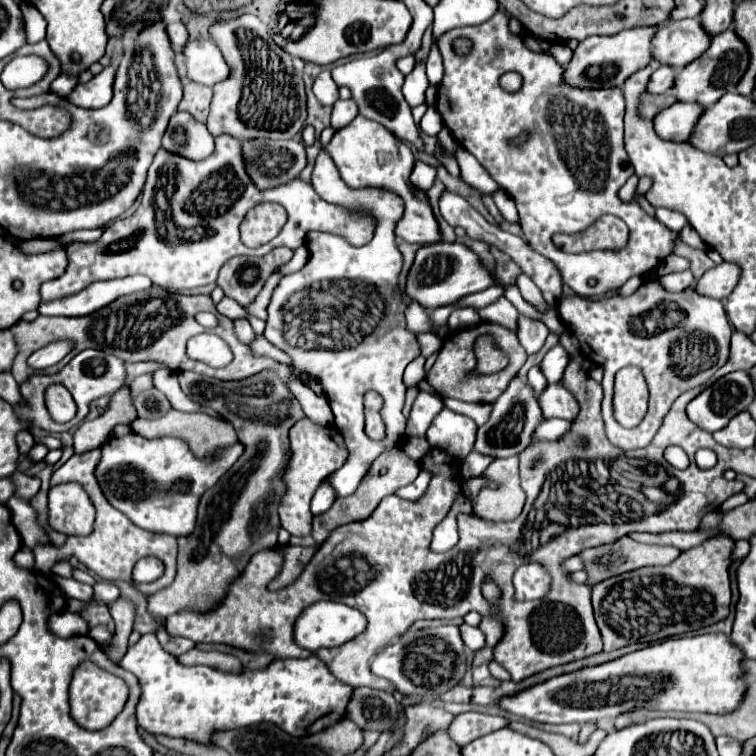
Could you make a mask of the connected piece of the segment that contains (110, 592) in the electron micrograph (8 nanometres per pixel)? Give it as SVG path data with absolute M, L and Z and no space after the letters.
M99 582L99 584L95 584L95 596L101 602L117 600L119 598L119 588L113 582Z

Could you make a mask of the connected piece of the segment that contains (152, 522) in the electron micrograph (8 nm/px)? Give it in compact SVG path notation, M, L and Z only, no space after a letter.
M129 434L123 438L109 438L103 444L103 456L95 476L109 504L123 512L135 526L179 538L195 530L201 496L217 484L241 454L243 446L237 442L215 450L211 456L197 458L179 438L147 440L139 434Z

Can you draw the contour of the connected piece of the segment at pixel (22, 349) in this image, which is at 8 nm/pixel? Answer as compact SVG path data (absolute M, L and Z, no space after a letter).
M151 286L149 290L141 290L137 294L129 294L129 296L121 296L117 298L117 302L111 302L109 306L87 314L87 316L77 316L77 318L51 318L51 316L39 316L35 322L17 322L17 326L11 326L11 332L15 334L17 346L19 346L19 354L15 358L13 364L13 376L17 378L17 382L25 382L25 378L33 376L35 370L31 370L27 366L27 359L35 350L55 342L55 340L63 340L69 338L73 340L74 349L61 362L44 370L45 374L55 374L60 371L68 362L79 352L87 348L97 348L103 352L109 352L117 358L121 358L123 362L141 362L141 360L155 360L155 362L163 362L167 364L171 370L193 370L197 374L205 374L205 376L213 376L219 380L243 380L249 378L265 368L273 368L281 381L288 386L291 370L284 364L275 362L269 356L257 356L251 352L251 348L247 344L243 344L235 332L233 332L233 320L219 316L219 326L209 330L217 336L221 336L229 348L233 350L233 360L229 366L225 368L211 368L203 362L195 362L185 358L185 344L191 336L197 336L201 332L207 332L207 328L203 328L197 320L195 314L203 312L203 310L211 310L217 312L213 300L209 294L201 294L201 296L185 296L185 294L177 294L177 292L167 292L159 286Z

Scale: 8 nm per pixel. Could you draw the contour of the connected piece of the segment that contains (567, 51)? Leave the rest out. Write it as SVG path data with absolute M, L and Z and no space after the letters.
M555 44L555 46L551 48L551 54L555 56L555 60L557 60L557 62L567 64L567 62L569 62L569 58L573 56L573 50L571 50L567 44Z

